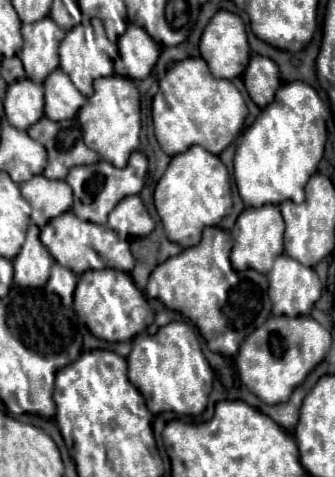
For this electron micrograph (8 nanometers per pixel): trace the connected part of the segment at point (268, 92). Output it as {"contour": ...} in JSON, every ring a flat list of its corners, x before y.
{"contour":[[253,54,251,62,249,62,247,70,245,70,243,82,247,86,247,92,249,92,251,100,259,108,265,108,267,104,273,102,275,92,277,92,277,88,281,84,277,64,271,58]]}

